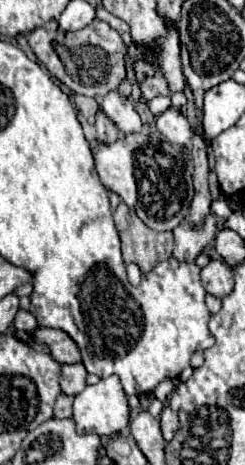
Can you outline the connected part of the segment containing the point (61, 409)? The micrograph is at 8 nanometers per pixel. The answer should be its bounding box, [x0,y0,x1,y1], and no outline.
[55,393,73,417]

